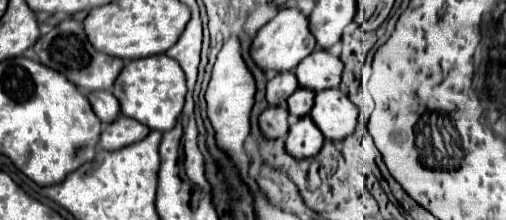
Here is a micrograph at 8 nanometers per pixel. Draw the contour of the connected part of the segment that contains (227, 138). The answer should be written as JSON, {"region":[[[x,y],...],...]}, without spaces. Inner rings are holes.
{"region":[[[231,35],[223,43],[223,47],[217,55],[205,99],[207,99],[207,107],[209,107],[209,119],[211,119],[211,123],[215,127],[215,133],[217,133],[217,143],[219,143],[219,147],[223,147],[233,157],[233,161],[241,169],[241,175],[243,175],[245,181],[247,181],[249,157],[243,149],[243,141],[249,135],[249,115],[251,115],[251,107],[253,107],[253,95],[255,95],[253,73],[247,69],[245,61],[241,57],[239,37]]]}

